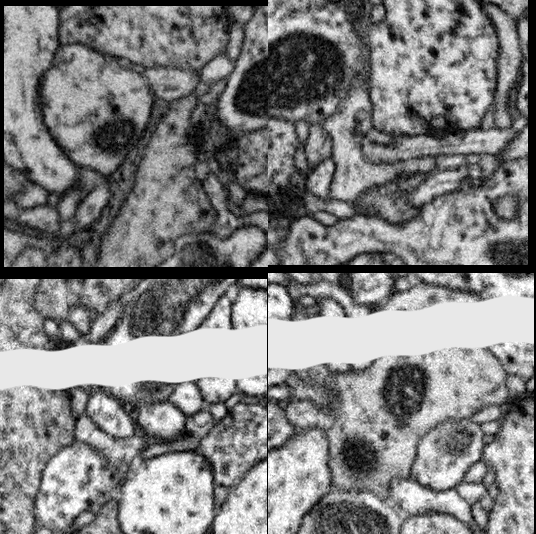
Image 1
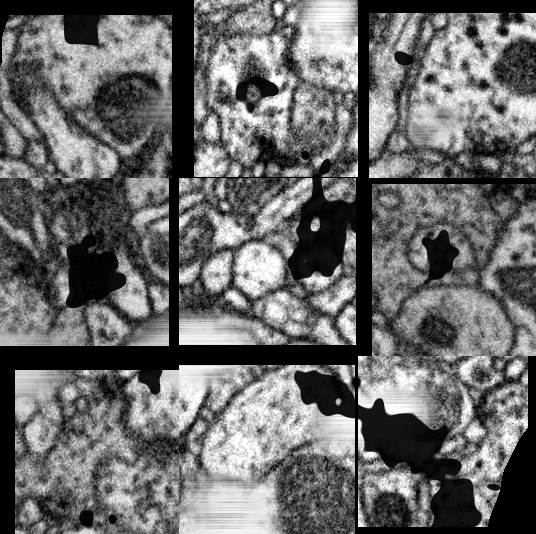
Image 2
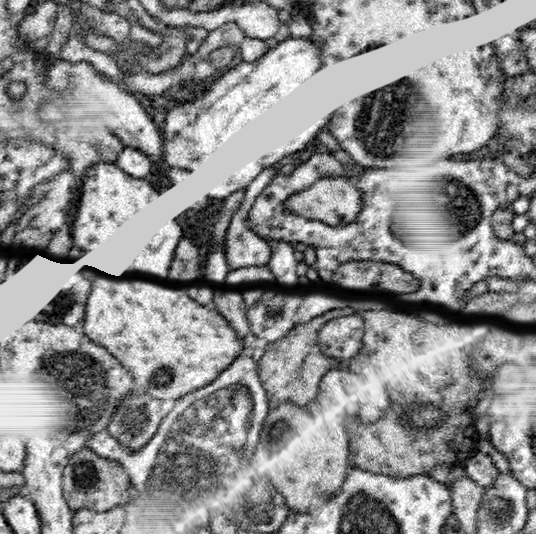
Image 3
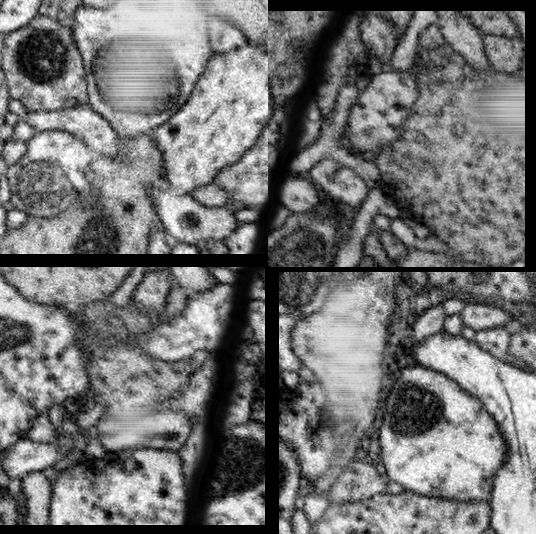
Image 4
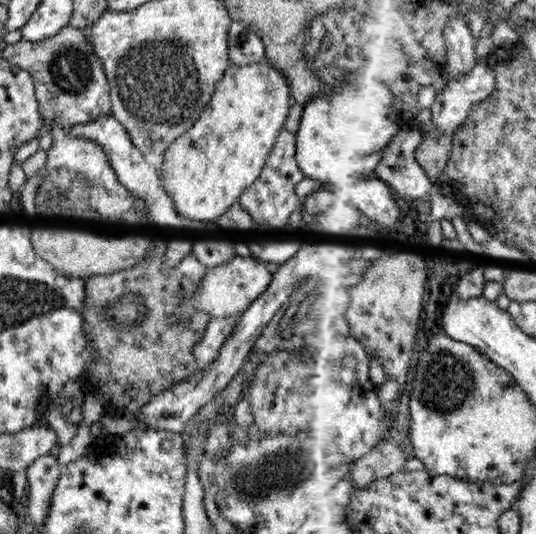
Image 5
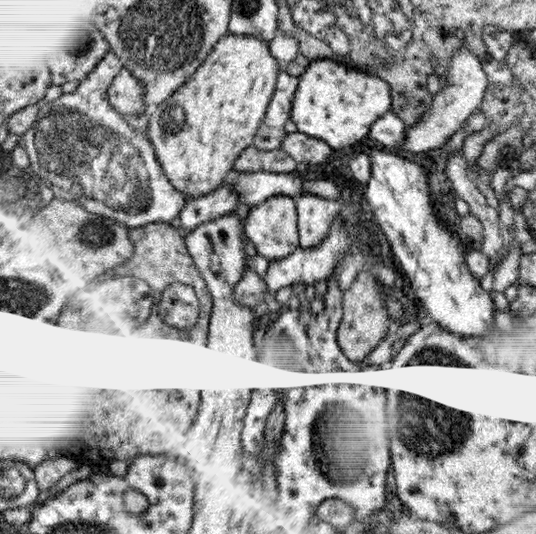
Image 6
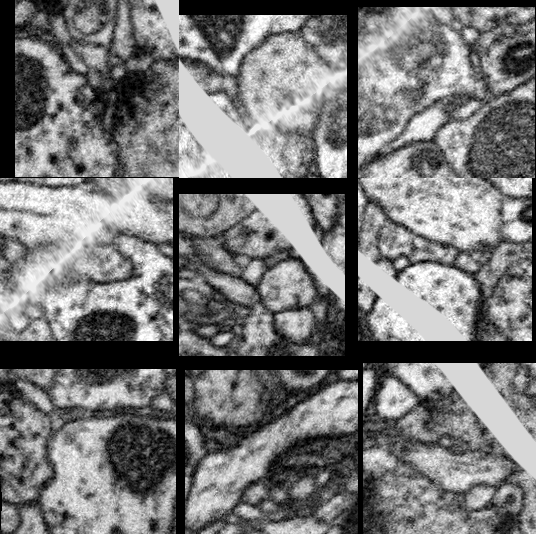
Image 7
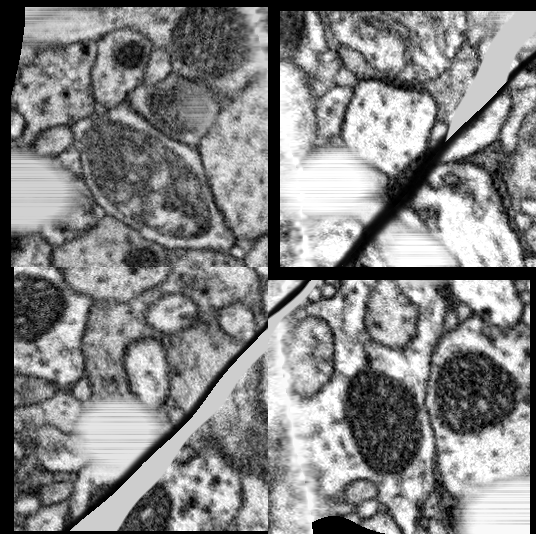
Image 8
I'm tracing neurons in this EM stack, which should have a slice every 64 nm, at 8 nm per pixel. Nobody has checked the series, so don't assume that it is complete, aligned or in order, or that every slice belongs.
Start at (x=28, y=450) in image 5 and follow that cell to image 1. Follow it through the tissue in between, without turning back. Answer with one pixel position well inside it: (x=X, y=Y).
(x=385, y=148)

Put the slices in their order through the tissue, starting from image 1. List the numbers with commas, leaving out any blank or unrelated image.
1, 4, 5, 2, 7, 6, 3, 8

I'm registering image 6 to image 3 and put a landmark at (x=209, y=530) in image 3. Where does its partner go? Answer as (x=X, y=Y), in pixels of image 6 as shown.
(x=4, y=151)

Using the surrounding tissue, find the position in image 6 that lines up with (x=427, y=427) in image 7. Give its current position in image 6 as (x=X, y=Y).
(x=419, y=103)

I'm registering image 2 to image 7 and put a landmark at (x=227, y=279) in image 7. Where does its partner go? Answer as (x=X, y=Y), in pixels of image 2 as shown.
(x=281, y=214)

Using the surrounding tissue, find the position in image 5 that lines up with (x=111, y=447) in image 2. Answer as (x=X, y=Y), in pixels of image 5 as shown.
(x=387, y=67)

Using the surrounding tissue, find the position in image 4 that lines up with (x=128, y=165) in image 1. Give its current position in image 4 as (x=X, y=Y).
(x=392, y=381)

